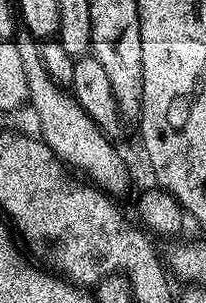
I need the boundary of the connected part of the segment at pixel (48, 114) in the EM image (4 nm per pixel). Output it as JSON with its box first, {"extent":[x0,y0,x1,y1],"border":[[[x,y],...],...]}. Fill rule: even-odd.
{"extent":[17,38,122,183],"border":[[[19,38],[17,44],[21,60],[24,61],[24,70],[27,74],[28,89],[30,90],[29,106],[34,106],[38,119],[42,122],[40,137],[67,164],[90,169],[100,180],[106,183],[118,183],[122,179],[122,159],[113,147],[111,136],[106,135],[73,96],[61,87],[58,87],[48,77],[42,64],[42,53],[39,44],[33,38]]]}

